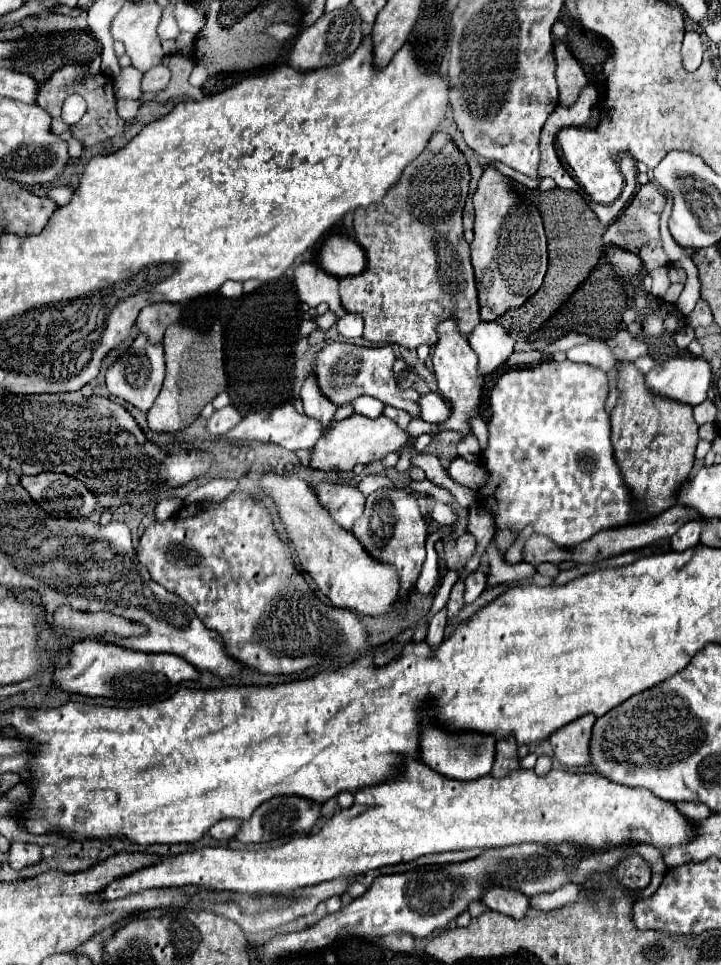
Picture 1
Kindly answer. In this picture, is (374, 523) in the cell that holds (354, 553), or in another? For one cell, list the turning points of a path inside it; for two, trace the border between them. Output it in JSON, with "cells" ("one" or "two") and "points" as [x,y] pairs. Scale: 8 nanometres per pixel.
{"cells":"two","points":[[351,530],[353,535],[359,540],[359,543],[362,543],[363,549],[373,559],[396,567],[400,579],[400,601]]}

